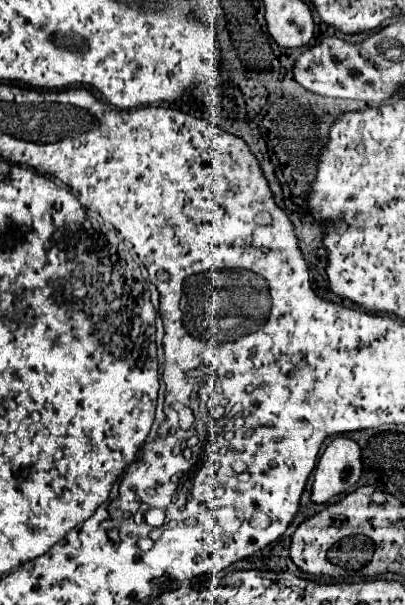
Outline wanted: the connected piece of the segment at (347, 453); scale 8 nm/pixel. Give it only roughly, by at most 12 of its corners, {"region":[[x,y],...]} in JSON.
{"region":[[333,440],[313,472],[311,502],[325,504],[361,476],[361,450]]}

